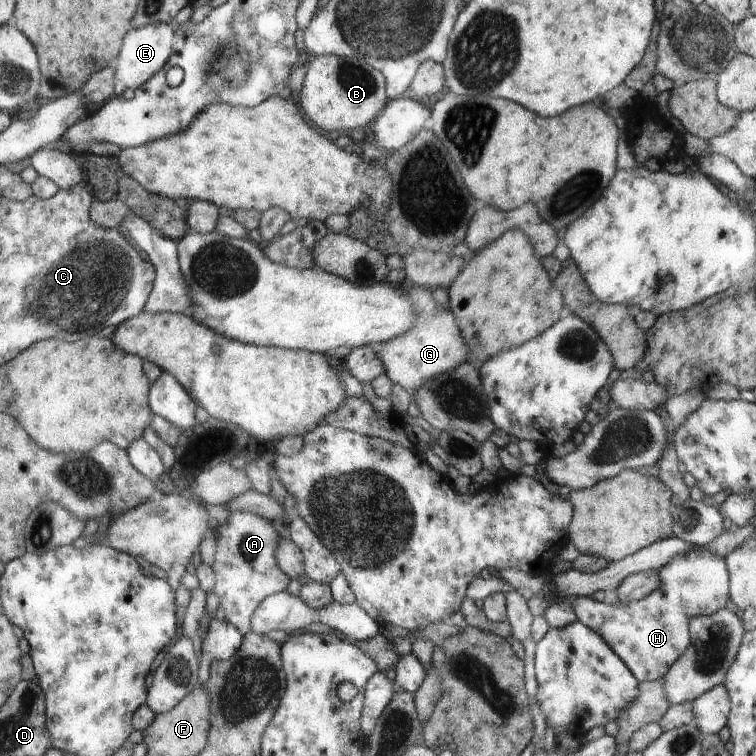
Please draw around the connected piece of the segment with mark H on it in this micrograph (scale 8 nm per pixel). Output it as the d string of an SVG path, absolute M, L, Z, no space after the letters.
M690 547L685 553L677 554L675 557L670 559L670 562L667 562L659 572L659 577L661 578L661 585L654 590L653 593L650 593L648 597L641 598L640 601L624 601L619 604L610 605L604 602L595 602L590 597L566 597L560 599L557 596L555 591L551 590L551 593L555 594L556 601L568 601L575 610L575 613L578 614L580 622L585 623L587 627L590 627L590 630L597 631L599 635L606 642L610 642L609 646L621 657L622 662L625 662L625 665L629 667L632 673L637 677L637 682L640 684L642 681L655 681L662 679L663 676L668 672L668 669L678 660L678 657L690 646L690 633L689 633L689 620L694 617L701 617L704 615L711 615L717 613L720 609L723 609L726 606L730 606L729 595L729 569L725 562L725 557L714 554L712 551L705 549L704 547Z

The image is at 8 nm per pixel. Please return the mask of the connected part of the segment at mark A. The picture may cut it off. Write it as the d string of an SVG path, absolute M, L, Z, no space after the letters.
M244 511L233 512L213 532L217 542L212 570L215 572L213 591L224 608L225 620L233 624L243 635L251 630L250 617L266 596L284 592L291 578L278 566L275 552L280 535L274 523L266 517Z

